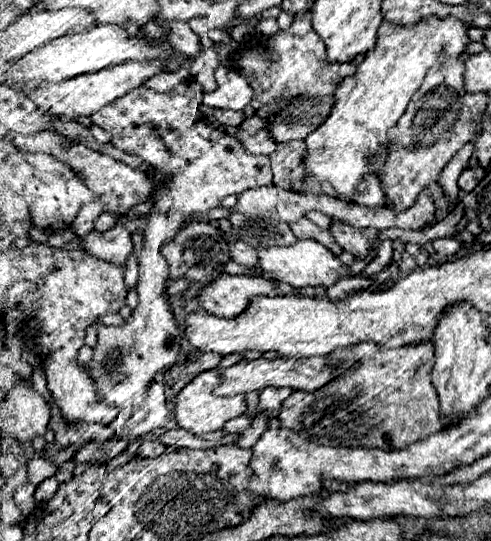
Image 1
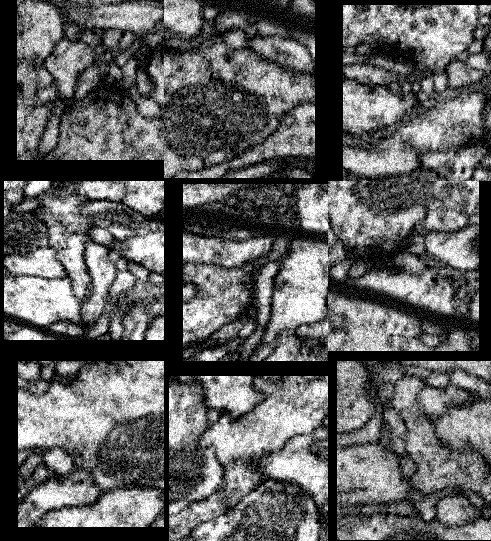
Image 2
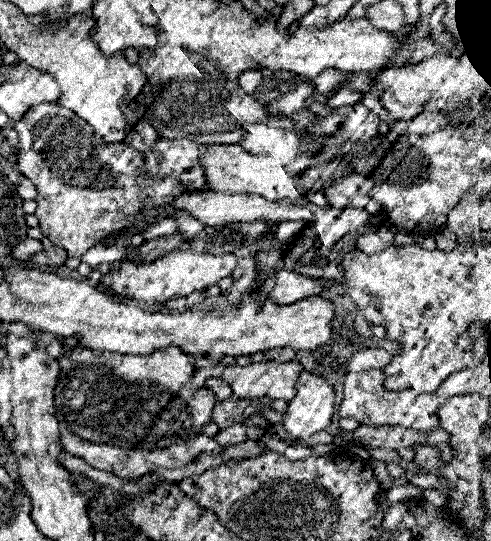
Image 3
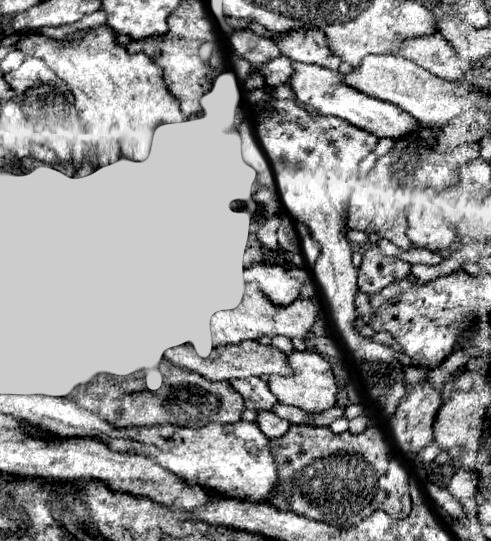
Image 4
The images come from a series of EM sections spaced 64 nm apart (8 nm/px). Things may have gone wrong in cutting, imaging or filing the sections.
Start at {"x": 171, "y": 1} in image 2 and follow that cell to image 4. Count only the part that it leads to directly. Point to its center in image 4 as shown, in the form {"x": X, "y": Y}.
{"x": 314, "y": 389}

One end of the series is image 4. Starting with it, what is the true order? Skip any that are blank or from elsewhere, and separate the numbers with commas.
4, 1, 3, 2

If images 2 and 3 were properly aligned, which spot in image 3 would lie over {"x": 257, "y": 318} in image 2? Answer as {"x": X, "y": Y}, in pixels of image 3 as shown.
{"x": 104, "y": 528}

